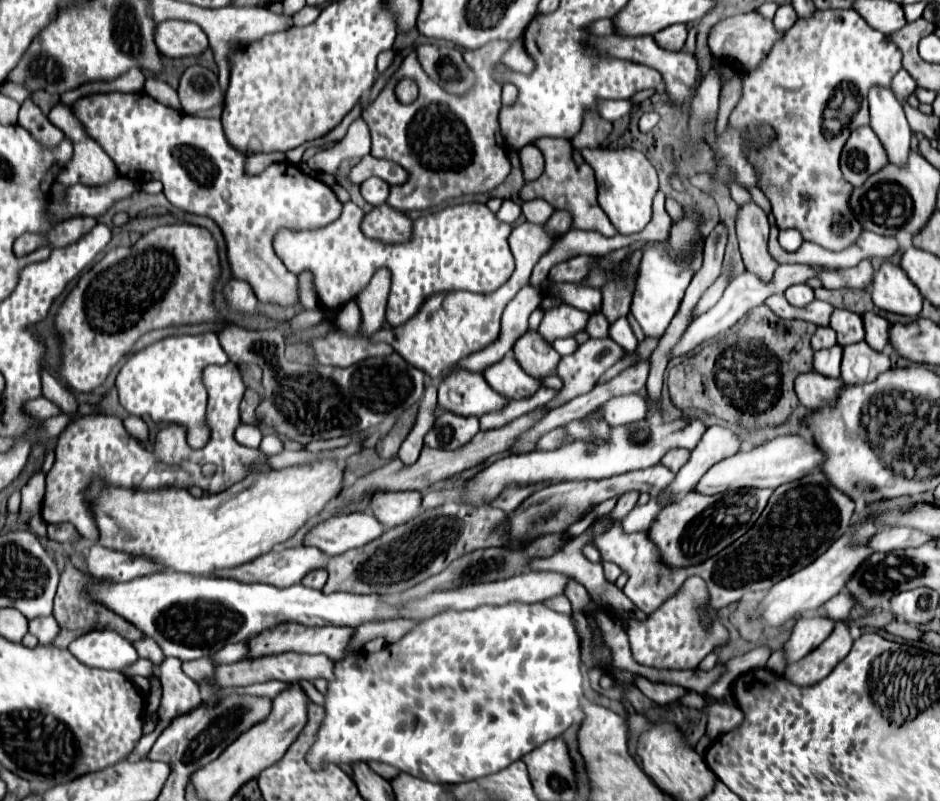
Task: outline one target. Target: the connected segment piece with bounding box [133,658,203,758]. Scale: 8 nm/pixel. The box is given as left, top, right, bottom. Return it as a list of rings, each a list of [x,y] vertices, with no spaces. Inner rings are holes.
[[[165,658],[163,664],[159,666],[161,670],[161,686],[163,686],[163,698],[161,698],[161,706],[159,706],[159,726],[151,732],[151,734],[145,734],[139,744],[135,746],[133,754],[143,758],[153,742],[157,740],[157,736],[169,726],[169,722],[175,718],[175,716],[181,716],[181,714],[187,714],[189,710],[197,708],[203,698],[201,698],[201,686],[199,684],[193,684],[193,682],[187,682],[187,676],[183,676],[183,670],[181,670],[181,660],[177,658]]]

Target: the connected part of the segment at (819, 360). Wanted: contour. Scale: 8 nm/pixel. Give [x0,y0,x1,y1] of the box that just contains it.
[813,346,843,378]

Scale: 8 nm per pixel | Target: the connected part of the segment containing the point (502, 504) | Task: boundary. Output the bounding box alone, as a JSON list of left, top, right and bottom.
[495,486,533,514]

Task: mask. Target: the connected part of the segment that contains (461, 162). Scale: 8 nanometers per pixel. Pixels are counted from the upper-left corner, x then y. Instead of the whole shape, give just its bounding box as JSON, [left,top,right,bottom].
[363,42,511,212]

